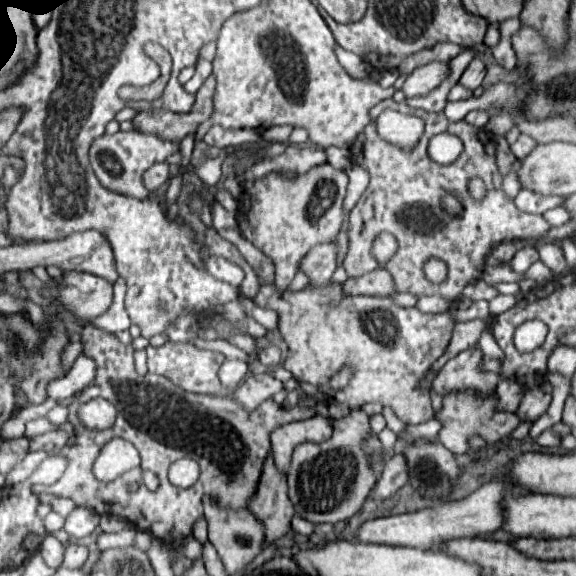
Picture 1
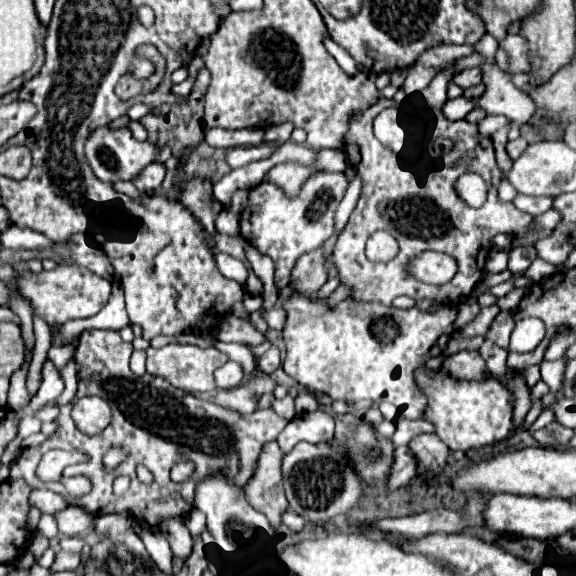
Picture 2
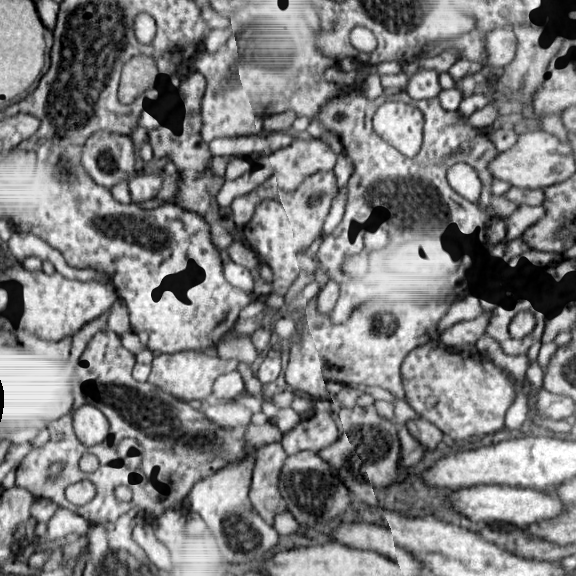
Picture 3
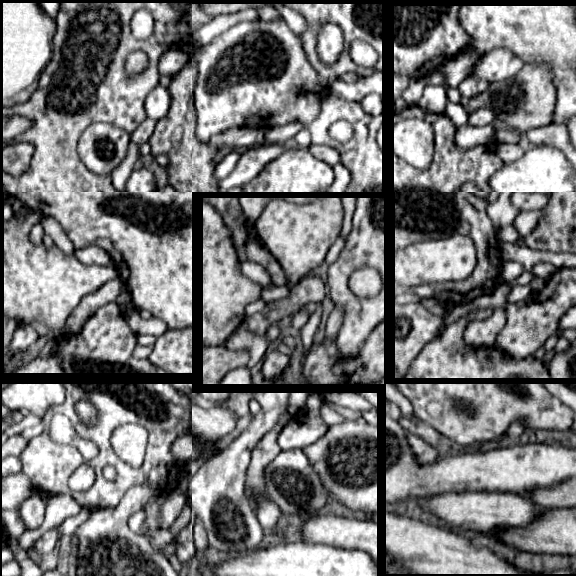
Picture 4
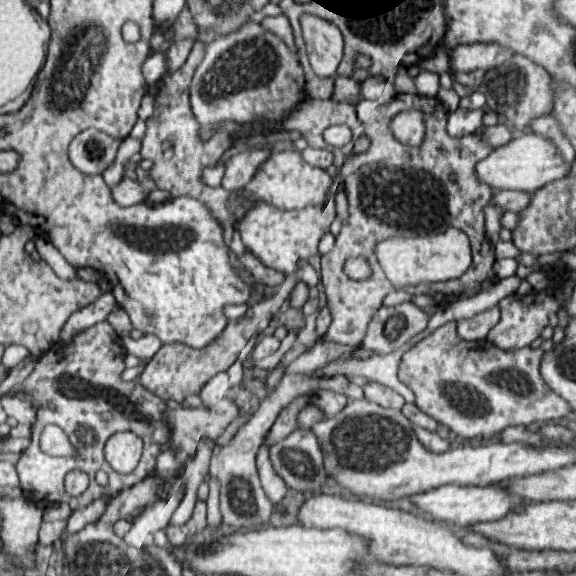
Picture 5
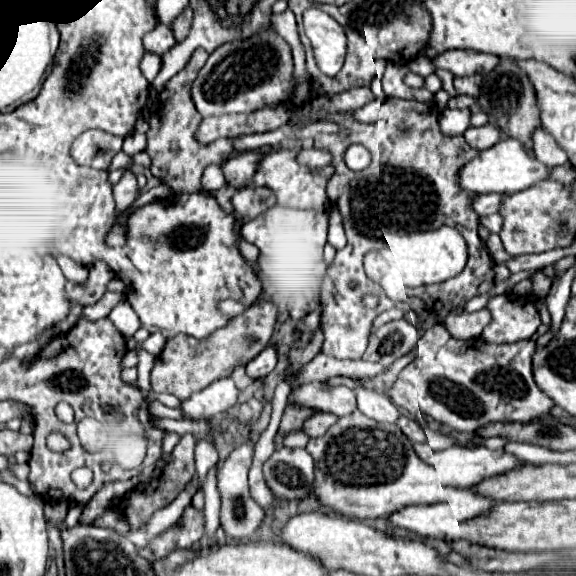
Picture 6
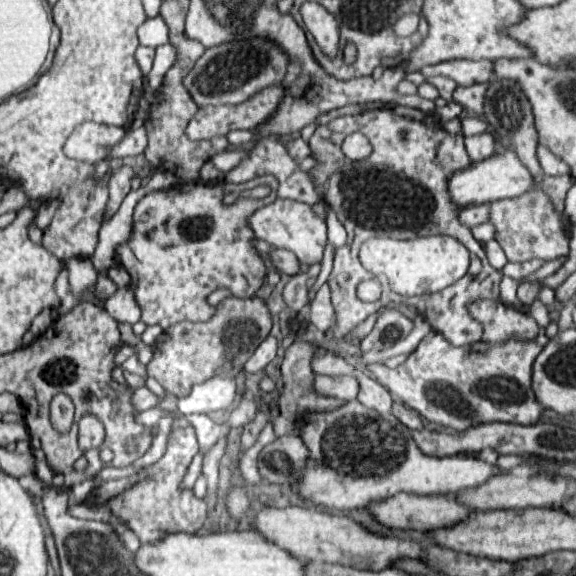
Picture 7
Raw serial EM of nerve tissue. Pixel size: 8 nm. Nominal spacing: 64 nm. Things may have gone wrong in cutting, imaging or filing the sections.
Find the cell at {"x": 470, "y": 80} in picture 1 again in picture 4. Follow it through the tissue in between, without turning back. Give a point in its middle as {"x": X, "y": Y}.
{"x": 469, "y": 88}

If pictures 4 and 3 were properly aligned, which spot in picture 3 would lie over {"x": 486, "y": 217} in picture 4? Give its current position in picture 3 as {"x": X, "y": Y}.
{"x": 473, "y": 215}

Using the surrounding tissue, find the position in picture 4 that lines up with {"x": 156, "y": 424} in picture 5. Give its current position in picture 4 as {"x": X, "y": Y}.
{"x": 163, "y": 414}

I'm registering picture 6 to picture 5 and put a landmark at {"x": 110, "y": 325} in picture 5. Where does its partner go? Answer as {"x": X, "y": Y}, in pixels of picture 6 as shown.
{"x": 116, "y": 324}

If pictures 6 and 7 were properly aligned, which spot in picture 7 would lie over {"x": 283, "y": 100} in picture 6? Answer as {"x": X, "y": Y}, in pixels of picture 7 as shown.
{"x": 282, "y": 92}

